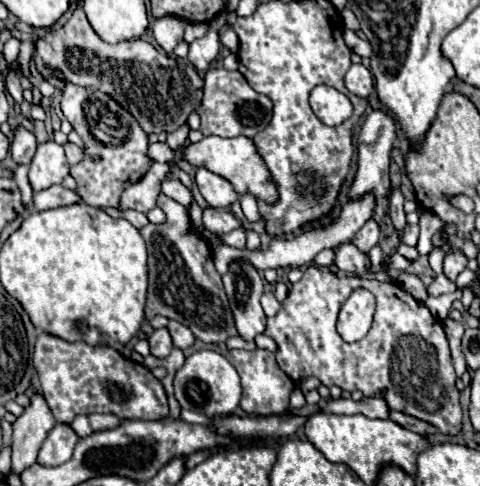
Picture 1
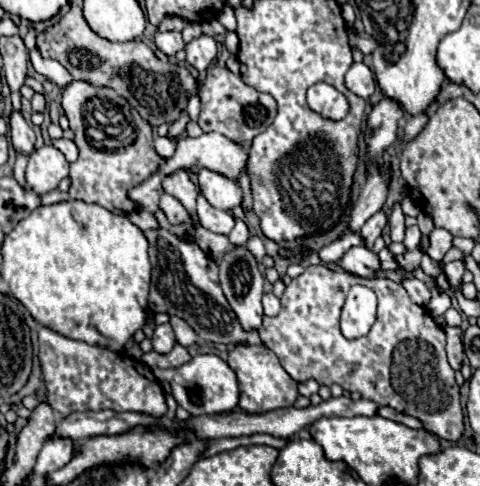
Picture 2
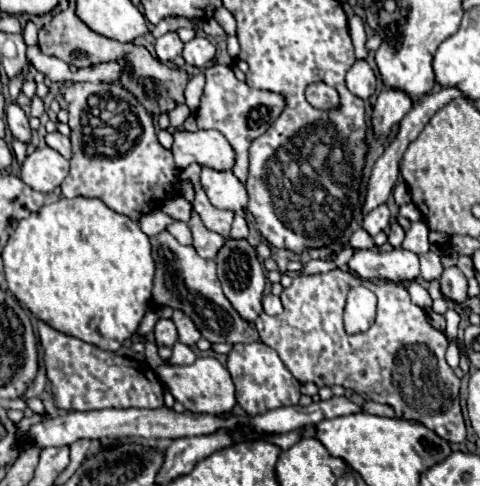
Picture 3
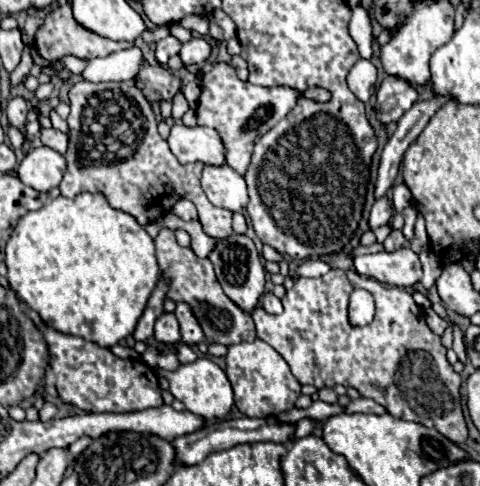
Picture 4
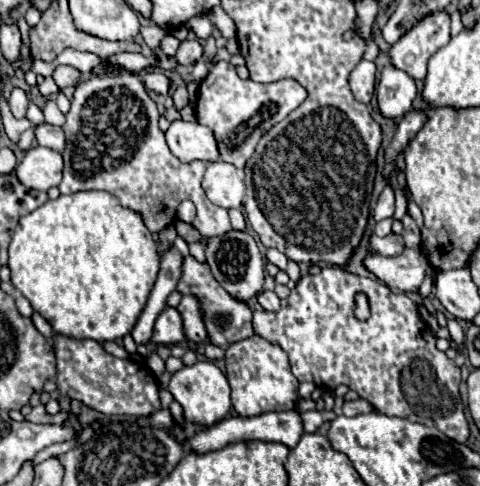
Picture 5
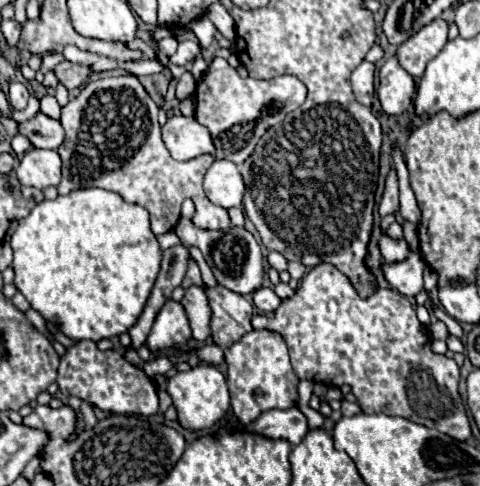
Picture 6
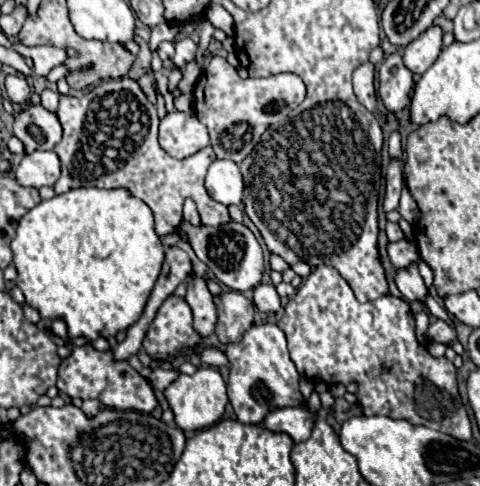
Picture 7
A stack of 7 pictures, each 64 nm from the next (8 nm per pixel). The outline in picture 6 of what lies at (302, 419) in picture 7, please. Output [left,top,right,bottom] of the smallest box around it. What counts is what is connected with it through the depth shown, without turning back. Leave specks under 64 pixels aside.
[232,408,308,446]

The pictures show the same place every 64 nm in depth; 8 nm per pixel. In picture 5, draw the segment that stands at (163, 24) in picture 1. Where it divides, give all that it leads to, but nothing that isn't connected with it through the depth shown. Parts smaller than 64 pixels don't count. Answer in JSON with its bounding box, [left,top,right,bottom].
[158,34,180,56]

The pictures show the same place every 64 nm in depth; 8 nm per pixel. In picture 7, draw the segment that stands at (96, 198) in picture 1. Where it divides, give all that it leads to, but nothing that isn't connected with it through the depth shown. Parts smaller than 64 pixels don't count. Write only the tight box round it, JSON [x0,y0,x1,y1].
[54,76,230,236]

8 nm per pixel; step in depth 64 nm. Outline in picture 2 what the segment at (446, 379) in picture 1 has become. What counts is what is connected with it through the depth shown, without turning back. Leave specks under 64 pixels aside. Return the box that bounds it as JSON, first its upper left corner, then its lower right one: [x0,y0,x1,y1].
[258,266,464,442]

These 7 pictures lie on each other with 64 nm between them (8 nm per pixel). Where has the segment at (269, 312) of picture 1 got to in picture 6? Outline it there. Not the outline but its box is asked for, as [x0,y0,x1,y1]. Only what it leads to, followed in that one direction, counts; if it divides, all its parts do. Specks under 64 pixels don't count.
[254,288,280,312]

